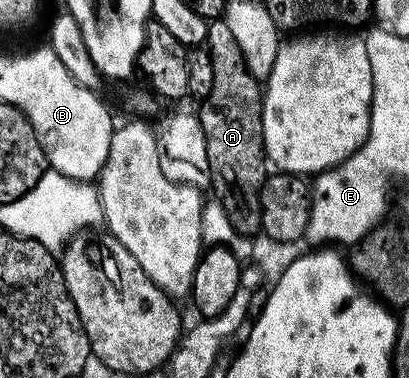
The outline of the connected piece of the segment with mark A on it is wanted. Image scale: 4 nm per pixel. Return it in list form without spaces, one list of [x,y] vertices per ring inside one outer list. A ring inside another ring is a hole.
[[[226,20],[209,22],[204,45],[210,51],[214,79],[212,91],[201,102],[202,110],[197,110],[196,116],[207,144],[209,188],[214,191],[213,200],[222,205],[235,234],[250,239],[254,237],[253,233],[262,233],[262,208],[258,197],[268,176],[268,158],[262,138],[264,89],[259,78],[248,71],[244,51],[240,51],[240,43],[236,43]]]

